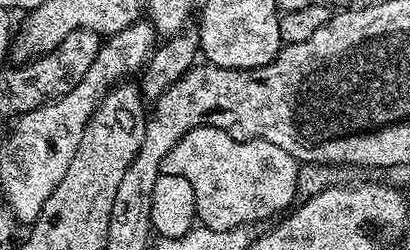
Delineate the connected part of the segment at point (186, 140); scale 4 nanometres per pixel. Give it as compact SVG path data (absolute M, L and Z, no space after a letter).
M200 125L196 129L191 129L186 135L182 135L170 152L162 159L160 164L161 173L166 175L182 175L190 182L190 187L194 187L194 199L196 200L196 215L201 226L214 231L228 231L230 228L238 226L250 226L262 222L263 217L275 218L286 205L293 204L292 199L298 194L298 182L300 179L301 166L295 157L291 157L286 151L282 151L282 147L274 147L274 143L266 143L265 141L240 141L236 137L231 137L224 129L215 129L209 125Z

